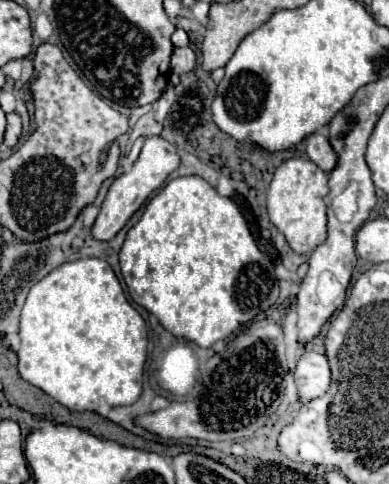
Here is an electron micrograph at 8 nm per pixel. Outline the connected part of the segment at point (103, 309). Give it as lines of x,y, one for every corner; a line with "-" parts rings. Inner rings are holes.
84,258
54,268
28,292
20,318
18,370
24,380
42,388
72,412
98,410
102,402
110,406
134,404
142,392
142,370
146,362
148,330
144,318
126,302
122,286
100,258

